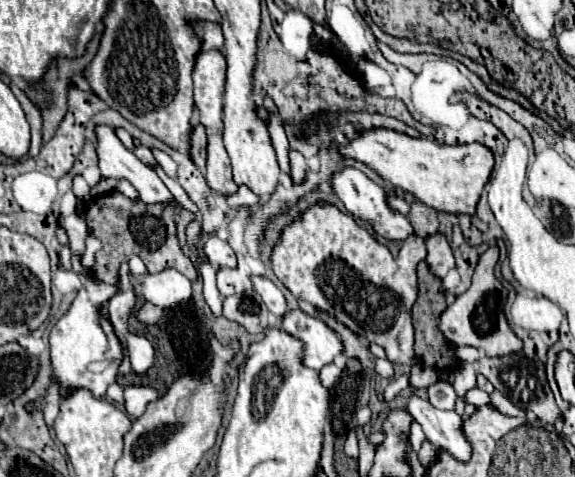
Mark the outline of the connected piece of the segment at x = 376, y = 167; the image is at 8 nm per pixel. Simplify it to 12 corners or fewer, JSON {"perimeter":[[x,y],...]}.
{"perimeter":[[388,128],[336,144],[394,188],[476,212],[494,166],[482,144]]}

